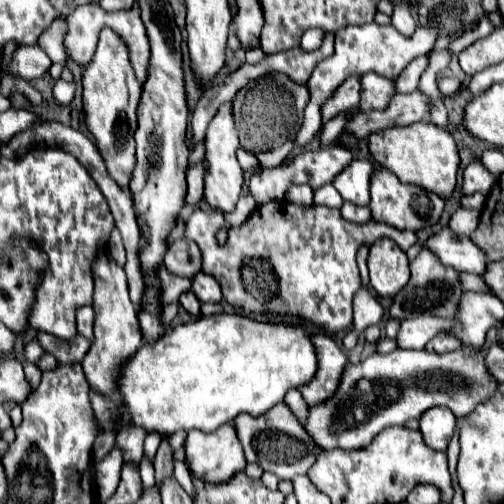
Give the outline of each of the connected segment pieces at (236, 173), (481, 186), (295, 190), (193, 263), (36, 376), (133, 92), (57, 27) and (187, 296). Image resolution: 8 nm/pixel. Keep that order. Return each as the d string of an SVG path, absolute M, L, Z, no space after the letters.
M232 102L224 104L220 108L220 112L216 112L216 116L212 118L208 132L206 132L206 160L210 164L208 174L204 178L204 196L208 200L210 206L218 206L224 212L234 212L236 202L240 198L240 192L246 184L244 180L244 172L236 160L236 148L240 146L240 138L236 132L236 122L232 120Z
M474 160L472 164L468 164L468 168L464 170L464 184L462 184L462 192L464 194L474 194L474 192L482 192L488 194L492 190L492 184L496 182L496 178L484 168L484 164L480 164L480 160Z
M308 184L290 186L286 192L286 200L292 204L300 204L300 206L312 206L312 196L314 196L314 190L308 188Z
M188 238L176 240L174 244L168 246L168 252L164 256L164 264L166 264L168 272L172 272L174 276L194 278L202 266L200 248L196 246L196 242L188 240Z
M24 362L24 372L26 372L26 378L32 386L38 386L40 382L40 376L42 376L42 370L36 366L36 364L30 364L30 362Z
M109 28L101 30L96 54L82 72L82 100L86 112L86 126L96 138L96 146L108 166L110 176L122 186L128 186L130 172L134 168L134 130L136 130L136 106L140 100L142 86L136 80L128 80L134 76L132 62L128 56L128 46L120 36Z
M56 18L54 24L52 24L48 30L44 30L44 32L40 34L38 46L42 46L42 48L48 52L48 58L50 58L52 62L60 62L60 64L66 62L64 32L66 32L64 18Z
M184 292L184 294L180 296L180 304L186 308L186 312L188 312L190 316L194 316L194 318L200 318L200 316L202 316L202 312L200 312L200 300L196 298L194 292Z

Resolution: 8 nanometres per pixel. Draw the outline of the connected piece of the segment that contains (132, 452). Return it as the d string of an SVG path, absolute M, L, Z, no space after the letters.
M132 428L132 430L122 430L116 438L116 444L124 452L124 462L134 462L140 464L140 458L144 454L144 438L146 432L142 428Z

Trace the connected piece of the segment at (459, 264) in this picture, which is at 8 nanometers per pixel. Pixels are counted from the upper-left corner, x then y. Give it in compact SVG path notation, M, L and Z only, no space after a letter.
M442 228L434 234L426 246L442 260L442 264L454 266L460 272L480 276L480 272L484 272L484 264L488 262L488 256L484 256L470 238L458 238L450 228Z

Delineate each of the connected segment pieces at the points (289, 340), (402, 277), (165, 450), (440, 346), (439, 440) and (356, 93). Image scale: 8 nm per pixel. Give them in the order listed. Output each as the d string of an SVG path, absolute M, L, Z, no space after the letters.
M214 314L210 318L200 318L200 320L194 320L194 322L188 322L188 324L182 324L182 326L176 326L174 330L168 330L158 342L154 344L142 344L142 348L126 362L126 366L122 368L122 376L118 380L118 390L120 390L120 396L122 396L122 402L124 402L124 408L122 408L122 418L124 422L130 420L132 424L136 426L142 426L146 428L148 432L156 430L160 434L172 434L176 430L204 430L204 432L214 432L216 428L220 428L222 424L226 422L232 422L238 414L242 412L248 412L252 416L258 416L258 414L264 414L268 412L268 408L276 406L278 402L282 402L288 394L288 390L300 390L302 384L308 384L308 380L312 380L312 376L316 376L316 350L314 350L314 344L310 340L310 336L306 334L306 330L302 326L288 326L288 324L270 324L270 322L256 322L256 320L250 320L248 316L240 316L240 314Z
M388 238L376 240L370 246L368 270L370 284L382 298L394 298L410 278L406 254Z
M166 436L154 456L154 468L156 468L156 486L160 486L162 478L170 476L174 470L174 450L170 446L170 436Z
M442 334L436 338L436 344L430 344L430 348L434 352L452 352L456 348L460 348L460 340L456 336L448 336L448 334Z
M430 408L420 418L420 430L422 430L424 442L430 448L446 450L448 442L456 432L456 426L458 426L456 422L458 422L456 416L448 412L448 408Z
M350 76L348 80L344 80L344 84L338 86L334 96L324 104L322 118L324 122L328 122L338 112L356 108L358 104L360 104L360 76Z

